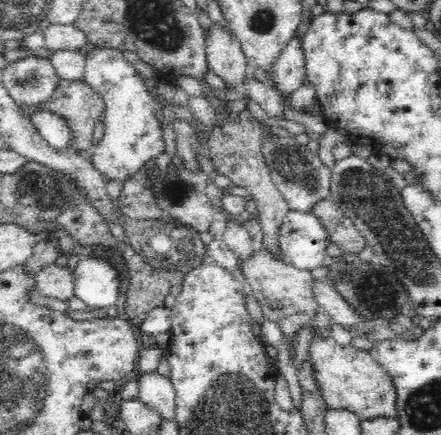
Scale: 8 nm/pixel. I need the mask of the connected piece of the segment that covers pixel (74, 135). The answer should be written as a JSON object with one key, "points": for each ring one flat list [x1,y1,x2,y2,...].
{"points":[[67,80,60,81,54,88,50,99,43,101,39,106,21,105,19,109,23,111,25,116,29,116,37,111,47,109,51,112,56,112,59,116,66,118,68,122,70,134,70,143,68,144,70,152,81,152,81,150,87,150,93,140,93,129,98,119,103,119,106,112,106,106,101,95,89,87,85,81,79,80,79,82,69,82]]}

